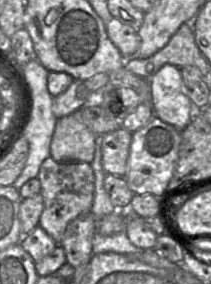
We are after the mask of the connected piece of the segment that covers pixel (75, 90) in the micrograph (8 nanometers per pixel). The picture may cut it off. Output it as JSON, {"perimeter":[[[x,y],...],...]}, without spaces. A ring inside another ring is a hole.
{"perimeter":[[[99,73],[86,80],[74,80],[64,92],[54,97],[53,112],[57,119],[81,108],[92,93],[109,81],[106,73]]]}

